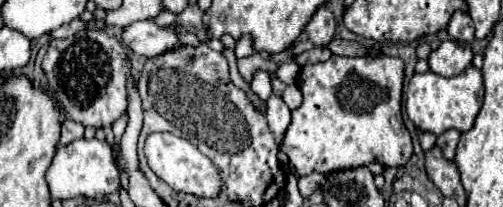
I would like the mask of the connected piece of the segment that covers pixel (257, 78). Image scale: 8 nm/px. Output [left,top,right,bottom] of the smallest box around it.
[250,71,272,101]

